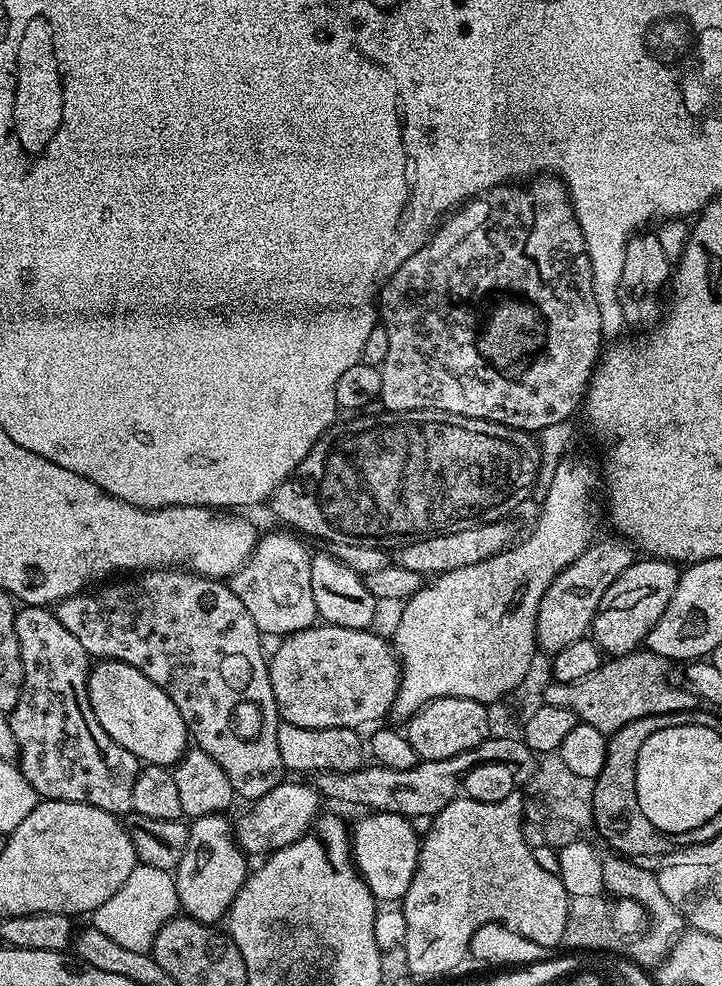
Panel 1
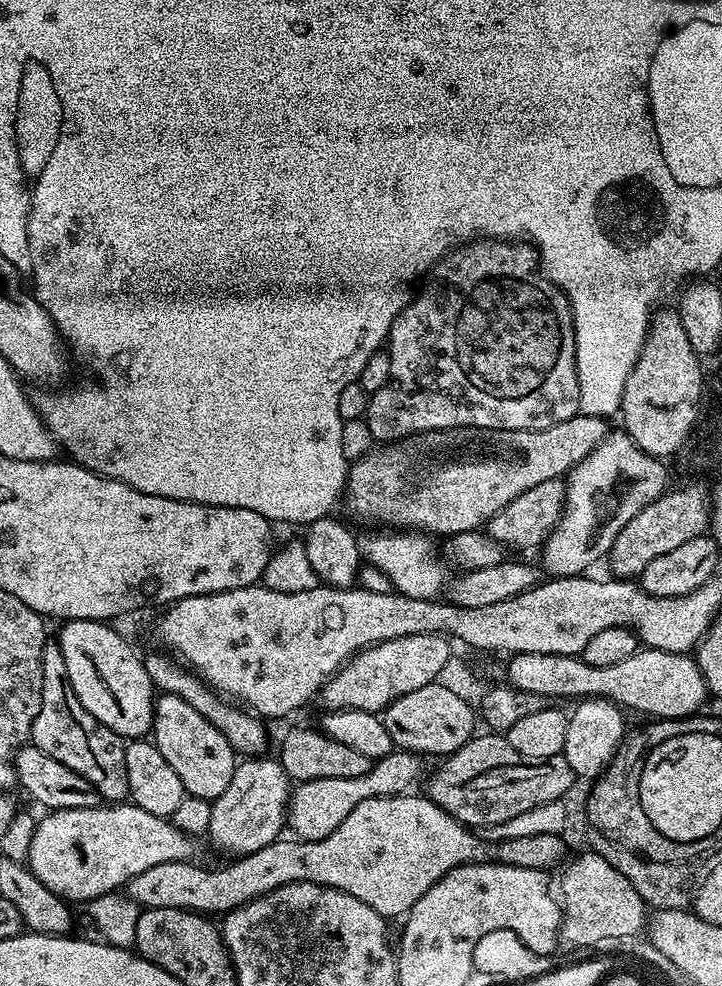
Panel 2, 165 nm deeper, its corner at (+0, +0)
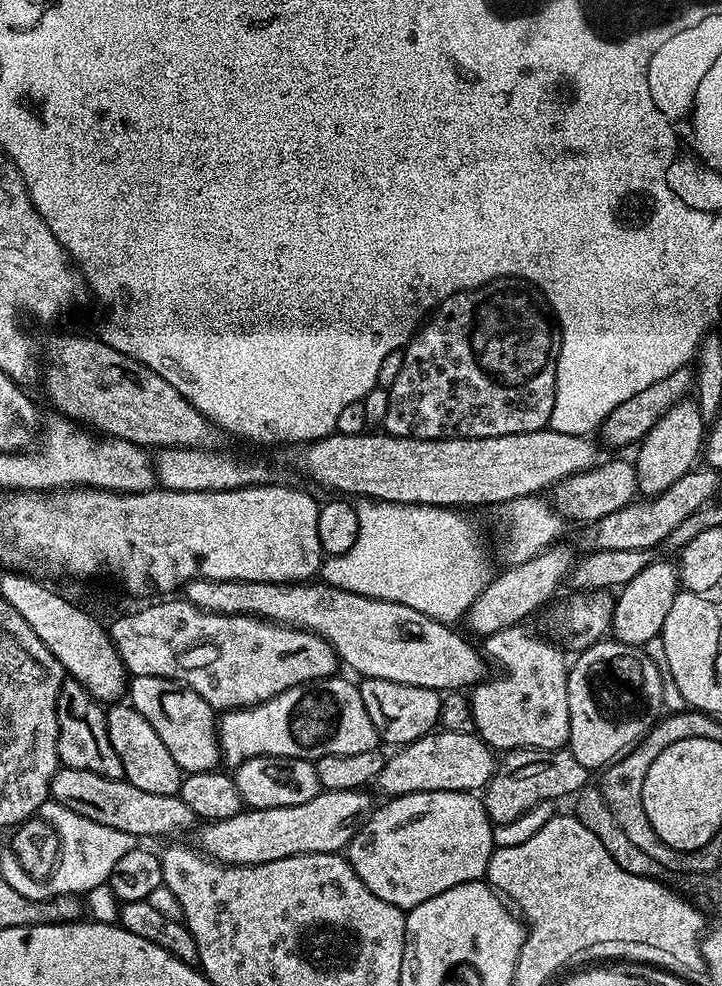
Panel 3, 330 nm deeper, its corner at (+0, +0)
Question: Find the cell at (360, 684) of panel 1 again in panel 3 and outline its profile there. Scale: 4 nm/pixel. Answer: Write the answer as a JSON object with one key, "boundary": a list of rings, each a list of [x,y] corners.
{"boundary":[[[553,545],[545,548],[540,555],[521,564],[505,567],[504,573],[495,575],[486,590],[470,606],[466,621],[480,638],[493,636],[507,628],[514,628],[525,623],[527,616],[532,616],[556,591],[567,581],[570,571],[578,560],[577,554],[568,548]]]}

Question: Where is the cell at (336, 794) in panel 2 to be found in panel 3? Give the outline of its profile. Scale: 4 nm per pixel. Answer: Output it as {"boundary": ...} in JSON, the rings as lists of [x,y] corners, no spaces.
{"boundary":[[[433,730],[412,744],[397,747],[393,756],[384,762],[382,774],[374,781],[375,787],[385,792],[385,797],[405,796],[415,792],[470,792],[479,793],[488,787],[496,773],[498,763],[493,749],[489,748],[475,732],[454,734]]]}

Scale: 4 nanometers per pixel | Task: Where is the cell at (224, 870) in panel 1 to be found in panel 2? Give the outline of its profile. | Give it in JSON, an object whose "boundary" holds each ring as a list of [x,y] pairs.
{"boundary":[[[244,758],[237,763],[234,778],[230,778],[230,786],[222,790],[217,800],[212,801],[210,824],[206,833],[207,839],[212,839],[216,848],[229,852],[229,857],[239,858],[250,855],[262,846],[270,846],[285,831],[288,814],[288,798],[290,781],[286,770],[280,765],[279,759],[264,760],[265,758]]]}

